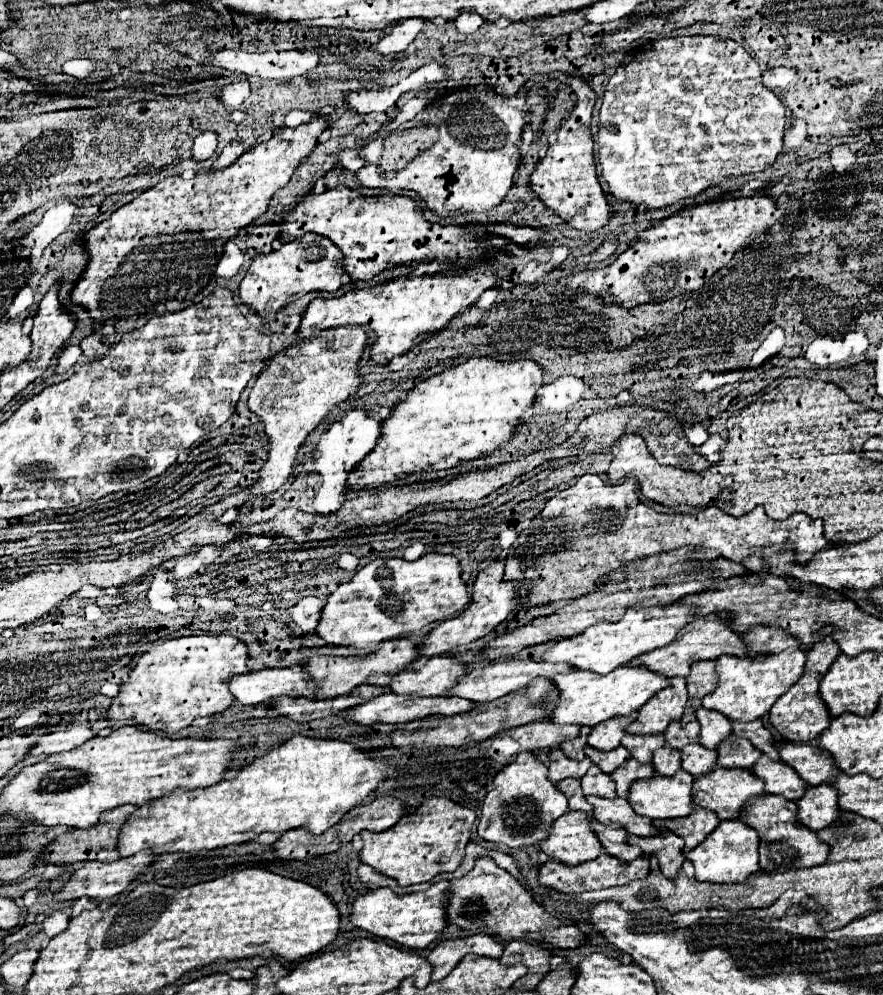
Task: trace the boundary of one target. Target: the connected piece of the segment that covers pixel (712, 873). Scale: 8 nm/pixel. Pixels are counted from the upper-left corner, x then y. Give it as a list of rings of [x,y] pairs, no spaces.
[[[723,820],[697,848],[687,850],[685,858],[695,866],[695,878],[699,882],[715,882],[715,884],[735,884],[745,882],[751,874],[759,872],[759,836],[741,820]]]

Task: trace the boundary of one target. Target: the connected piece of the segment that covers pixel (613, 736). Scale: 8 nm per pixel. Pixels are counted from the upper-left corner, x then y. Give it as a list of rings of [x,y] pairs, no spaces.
[[[637,712],[631,716],[617,716],[615,720],[607,720],[603,724],[597,724],[591,728],[591,734],[587,736],[587,744],[597,750],[613,750],[619,746],[627,726],[637,718]]]

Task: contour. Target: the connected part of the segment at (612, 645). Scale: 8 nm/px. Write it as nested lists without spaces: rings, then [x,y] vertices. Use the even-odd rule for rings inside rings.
[[[683,604],[653,606],[653,608],[629,608],[619,622],[599,622],[587,628],[583,634],[555,642],[541,660],[545,662],[565,662],[575,670],[589,670],[597,674],[609,674],[617,666],[631,662],[643,652],[651,652],[665,644],[671,644],[677,630],[683,628],[693,618],[693,608]]]

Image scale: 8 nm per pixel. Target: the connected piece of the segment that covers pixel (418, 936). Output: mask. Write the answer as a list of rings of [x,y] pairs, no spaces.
[[[441,880],[425,892],[413,892],[405,896],[395,894],[389,888],[369,890],[355,898],[353,908],[351,908],[351,922],[355,928],[371,932],[377,938],[393,940],[395,944],[403,948],[413,948],[413,950],[427,948],[433,940],[437,940],[437,936],[443,932],[443,926],[445,926],[443,898],[445,898],[447,886],[449,882]]]

